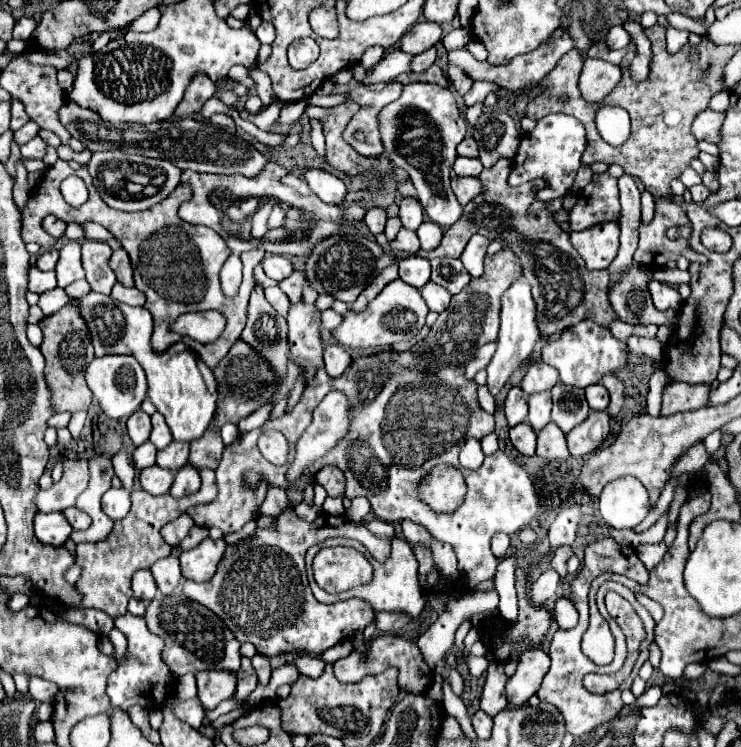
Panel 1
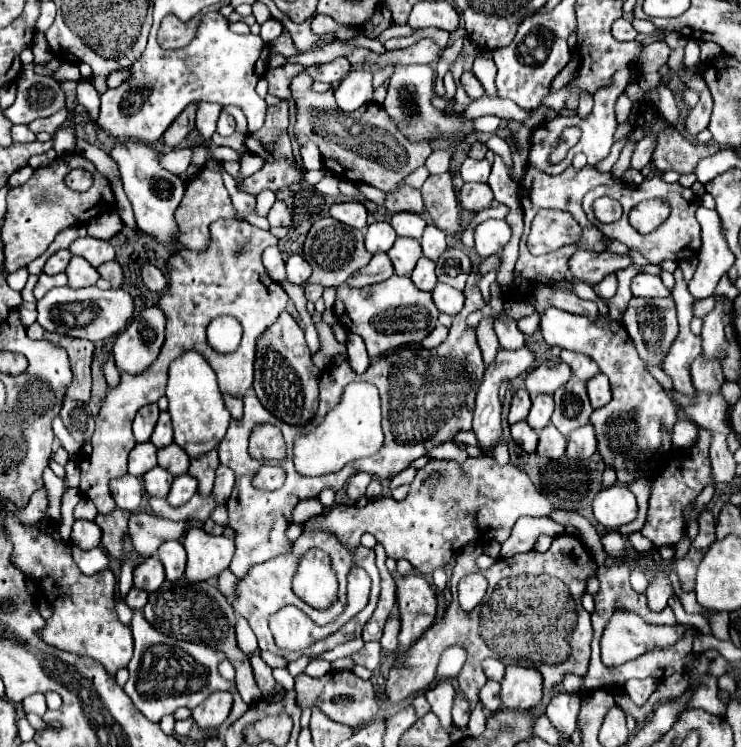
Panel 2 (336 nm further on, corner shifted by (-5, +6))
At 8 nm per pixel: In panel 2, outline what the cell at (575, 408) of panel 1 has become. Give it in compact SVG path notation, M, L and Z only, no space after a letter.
M571 377L567 385L555 391L555 413L551 423L567 437L573 429L589 423L593 407L587 397L587 387L577 377Z

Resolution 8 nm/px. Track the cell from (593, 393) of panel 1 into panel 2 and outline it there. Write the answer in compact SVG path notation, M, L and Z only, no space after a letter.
M597 373L589 383L587 383L587 393L591 399L593 409L599 409L603 405L607 405L611 401L611 389L609 389L609 381L603 373Z

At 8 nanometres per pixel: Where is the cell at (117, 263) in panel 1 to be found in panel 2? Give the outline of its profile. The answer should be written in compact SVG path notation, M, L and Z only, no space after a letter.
M145 263L141 265L141 279L143 279L143 285L149 289L149 291L165 291L167 287L167 279L165 275L151 263Z

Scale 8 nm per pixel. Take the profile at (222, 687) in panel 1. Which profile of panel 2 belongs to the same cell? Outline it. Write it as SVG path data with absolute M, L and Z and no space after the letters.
M217 691L211 693L201 705L193 709L193 719L201 729L217 729L229 715L233 705L233 693Z

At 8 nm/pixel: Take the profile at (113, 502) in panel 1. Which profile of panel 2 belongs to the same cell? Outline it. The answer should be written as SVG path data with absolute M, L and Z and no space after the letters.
M123 475L111 481L111 495L117 503L119 509L127 509L127 511L137 511L141 497L143 497L143 485L139 483L137 477L133 475Z

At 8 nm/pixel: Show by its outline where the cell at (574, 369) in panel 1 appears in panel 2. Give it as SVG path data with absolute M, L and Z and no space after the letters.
M561 351L561 359L571 367L571 371L575 373L577 379L581 381L589 381L591 377L595 377L599 373L599 367L593 359L581 355L581 353L573 353L573 351Z

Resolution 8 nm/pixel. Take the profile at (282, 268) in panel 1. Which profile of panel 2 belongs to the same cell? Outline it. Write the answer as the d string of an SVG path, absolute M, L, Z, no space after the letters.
M291 255L285 265L287 265L287 279L295 285L303 285L311 275L311 267L309 263L305 263L301 255Z

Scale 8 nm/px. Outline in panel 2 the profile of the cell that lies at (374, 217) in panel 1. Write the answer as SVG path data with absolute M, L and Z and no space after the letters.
M375 221L367 227L367 235L365 235L365 247L371 253L381 253L387 251L397 239L397 233L393 231L393 227L389 227L387 221Z

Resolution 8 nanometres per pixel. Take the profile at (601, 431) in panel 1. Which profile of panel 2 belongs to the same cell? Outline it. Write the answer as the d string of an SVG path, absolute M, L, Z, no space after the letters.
M587 423L575 429L567 441L567 455L573 459L589 459L597 451L597 437L593 425Z

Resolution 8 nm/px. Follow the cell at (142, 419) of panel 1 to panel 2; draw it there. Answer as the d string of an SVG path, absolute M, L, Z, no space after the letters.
M145 405L137 411L135 415L135 421L133 421L133 433L135 433L135 441L137 443L145 443L149 441L153 429L155 429L155 423L157 423L157 417L159 417L159 409L157 405Z

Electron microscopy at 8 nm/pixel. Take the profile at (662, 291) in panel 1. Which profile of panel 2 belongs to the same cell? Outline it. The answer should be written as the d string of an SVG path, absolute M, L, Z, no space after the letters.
M637 275L631 283L631 291L635 297L671 297L671 291L663 285L657 275Z

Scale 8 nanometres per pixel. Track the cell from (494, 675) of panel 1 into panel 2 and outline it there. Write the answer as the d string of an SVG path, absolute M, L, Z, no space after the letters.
M489 679L489 681L481 687L481 691L479 691L479 699L481 699L483 707L485 707L487 711L491 711L491 713L495 713L495 711L501 707L499 691L501 691L501 685L499 685L497 681L493 681L493 679Z

